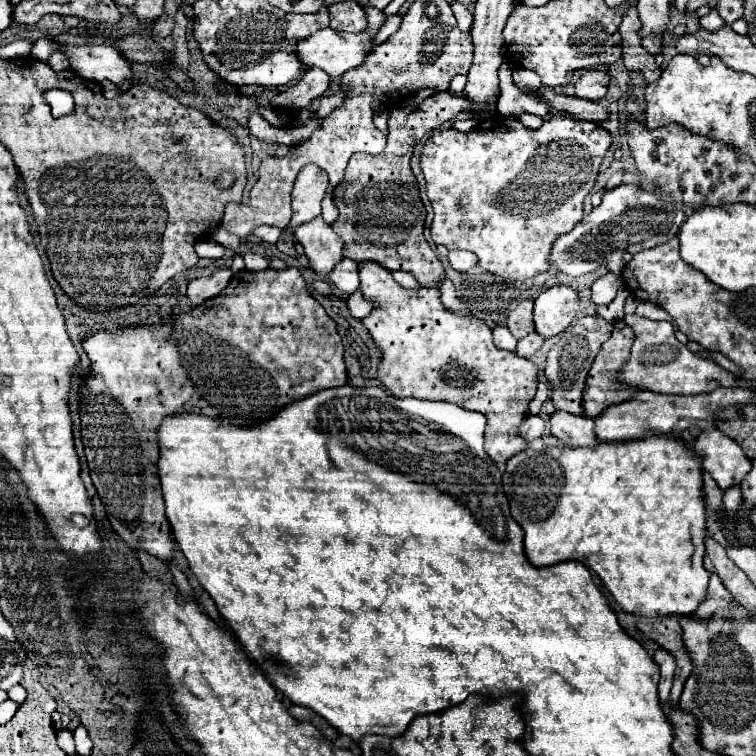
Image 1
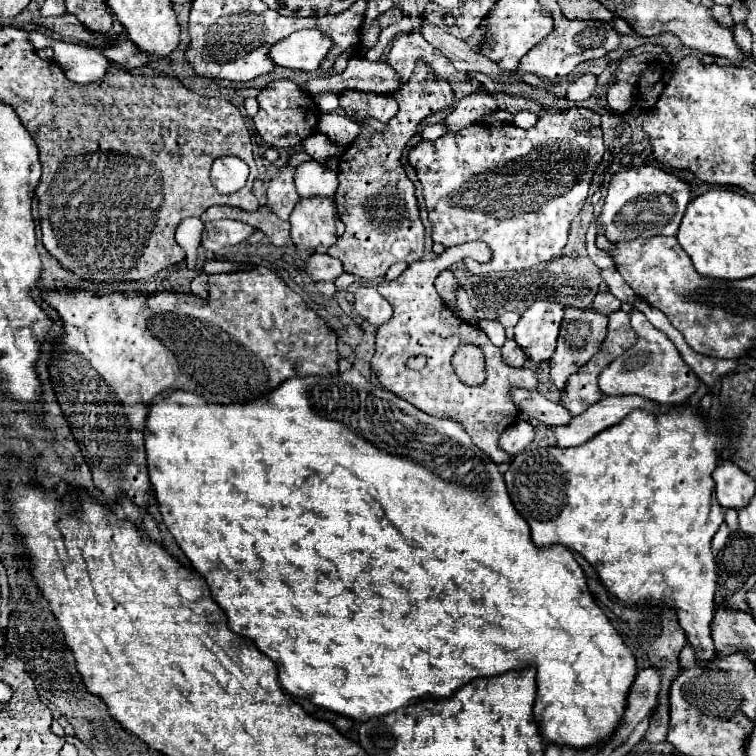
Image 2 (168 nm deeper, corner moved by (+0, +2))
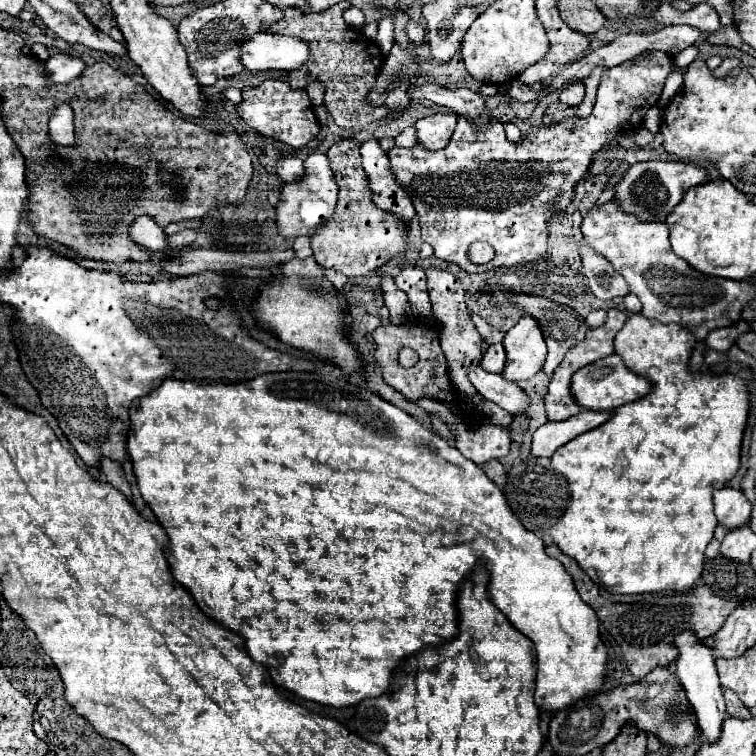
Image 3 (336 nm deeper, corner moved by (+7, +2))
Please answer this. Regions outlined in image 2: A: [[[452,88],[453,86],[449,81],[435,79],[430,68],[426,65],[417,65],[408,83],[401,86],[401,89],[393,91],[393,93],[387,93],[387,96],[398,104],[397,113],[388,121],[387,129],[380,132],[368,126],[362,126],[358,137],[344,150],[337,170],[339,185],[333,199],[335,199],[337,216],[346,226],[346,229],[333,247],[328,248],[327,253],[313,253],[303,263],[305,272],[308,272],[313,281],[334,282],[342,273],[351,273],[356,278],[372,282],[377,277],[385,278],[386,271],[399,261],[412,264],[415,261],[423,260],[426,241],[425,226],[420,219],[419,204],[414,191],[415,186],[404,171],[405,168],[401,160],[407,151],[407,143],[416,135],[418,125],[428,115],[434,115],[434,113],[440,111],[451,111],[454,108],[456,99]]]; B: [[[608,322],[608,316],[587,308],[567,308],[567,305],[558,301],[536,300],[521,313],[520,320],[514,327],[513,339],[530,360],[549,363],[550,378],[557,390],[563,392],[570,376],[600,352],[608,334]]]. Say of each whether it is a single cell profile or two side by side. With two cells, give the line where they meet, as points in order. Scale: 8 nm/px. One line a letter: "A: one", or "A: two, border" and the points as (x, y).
A: two, border (327, 253), (340, 262), (345, 272)
B: two, border (567, 308), (564, 311), (564, 316), (559, 326), (556, 346), (548, 361)

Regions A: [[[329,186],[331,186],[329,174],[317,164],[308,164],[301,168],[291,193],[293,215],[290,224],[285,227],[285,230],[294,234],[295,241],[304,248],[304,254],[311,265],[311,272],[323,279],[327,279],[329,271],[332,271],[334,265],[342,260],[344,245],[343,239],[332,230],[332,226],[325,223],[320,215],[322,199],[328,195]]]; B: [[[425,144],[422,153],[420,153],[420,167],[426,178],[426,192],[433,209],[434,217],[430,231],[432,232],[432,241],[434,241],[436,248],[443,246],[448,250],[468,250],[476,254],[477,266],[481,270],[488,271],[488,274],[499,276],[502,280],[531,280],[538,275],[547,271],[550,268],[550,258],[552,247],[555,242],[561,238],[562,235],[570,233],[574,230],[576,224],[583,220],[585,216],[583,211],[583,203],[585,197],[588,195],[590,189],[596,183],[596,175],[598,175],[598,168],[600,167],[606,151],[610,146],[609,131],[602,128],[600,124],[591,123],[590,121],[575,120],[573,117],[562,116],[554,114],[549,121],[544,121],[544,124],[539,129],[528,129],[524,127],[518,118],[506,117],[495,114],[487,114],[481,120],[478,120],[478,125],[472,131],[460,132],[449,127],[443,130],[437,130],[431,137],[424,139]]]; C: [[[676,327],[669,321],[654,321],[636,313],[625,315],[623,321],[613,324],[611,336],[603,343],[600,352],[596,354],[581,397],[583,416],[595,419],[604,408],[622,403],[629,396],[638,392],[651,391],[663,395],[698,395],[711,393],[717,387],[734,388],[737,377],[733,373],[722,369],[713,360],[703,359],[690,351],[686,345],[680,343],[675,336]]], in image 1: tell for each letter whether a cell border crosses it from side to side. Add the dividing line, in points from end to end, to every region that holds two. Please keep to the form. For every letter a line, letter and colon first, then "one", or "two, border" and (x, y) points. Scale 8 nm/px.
A: two, border (319, 215), (317, 214), (311, 219), (301, 222), (293, 230), (293, 233)
B: one
C: two, border (623, 321), (631, 328), (634, 338), (630, 354), (617, 369), (615, 378), (639, 391)

